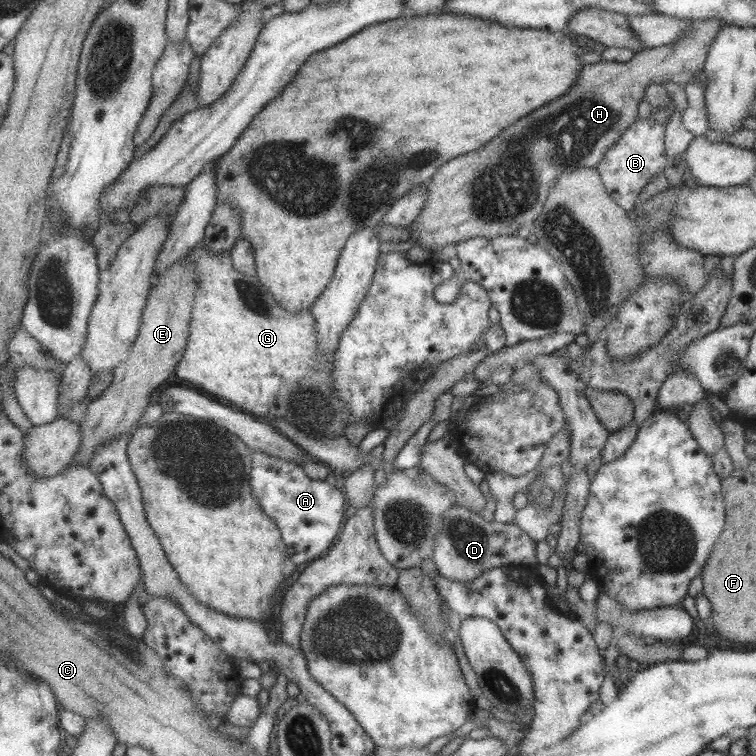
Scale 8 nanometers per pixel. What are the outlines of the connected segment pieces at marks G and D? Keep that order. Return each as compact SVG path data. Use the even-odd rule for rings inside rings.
M198 243L187 255L193 259L189 267L195 269L195 292L191 296L188 344L174 369L175 376L199 387L211 398L258 419L280 419L311 436L343 435L350 411L334 392L331 377L334 355L320 358L315 317L307 310L291 314L281 308L255 274L249 276L233 268L230 250L211 254L205 244Z
M451 505L443 511L441 525L433 539L432 562L435 563L437 573L443 578L459 583L475 579L483 571L498 566L520 566L533 568L535 560L535 544L529 535L515 523L501 524L485 521L481 515L459 506Z

